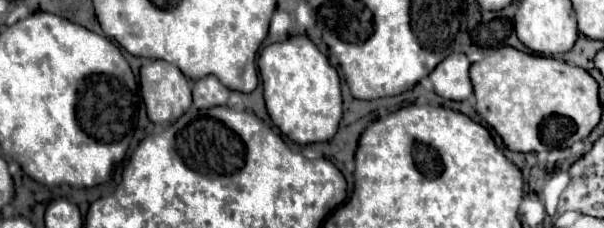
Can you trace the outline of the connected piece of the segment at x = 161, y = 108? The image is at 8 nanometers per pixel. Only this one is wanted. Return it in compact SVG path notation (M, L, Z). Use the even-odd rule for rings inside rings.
M145 63L139 83L147 115L153 123L173 123L191 107L189 79L171 63Z

